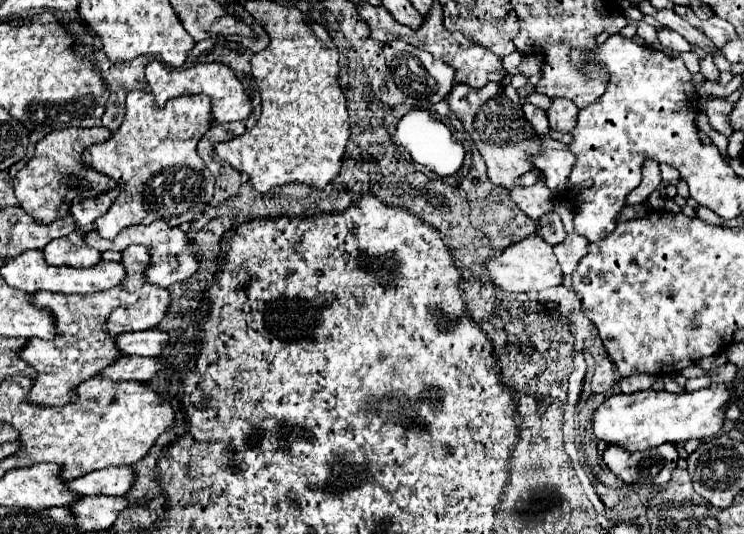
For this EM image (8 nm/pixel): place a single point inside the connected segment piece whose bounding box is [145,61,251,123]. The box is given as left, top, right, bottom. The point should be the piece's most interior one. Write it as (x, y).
(229, 102)

